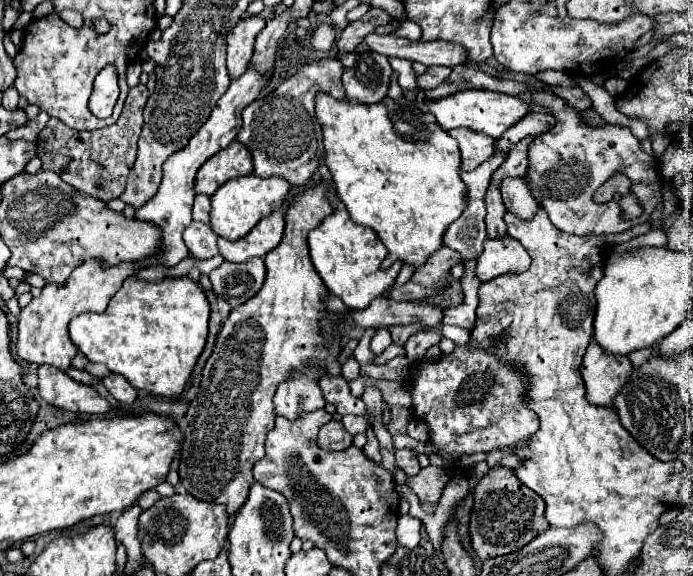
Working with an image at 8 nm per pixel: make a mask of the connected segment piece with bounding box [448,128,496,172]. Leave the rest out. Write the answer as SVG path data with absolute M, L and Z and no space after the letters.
M456 128L448 132L456 142L460 144L460 154L462 154L462 170L474 170L480 166L484 160L490 160L494 156L494 142L486 134L476 134L474 130L464 130Z

